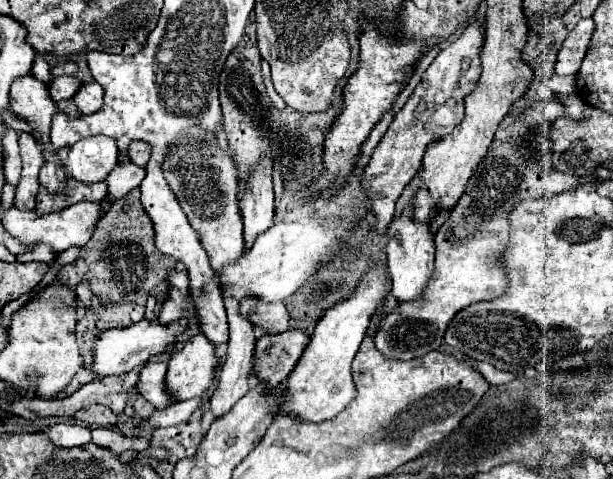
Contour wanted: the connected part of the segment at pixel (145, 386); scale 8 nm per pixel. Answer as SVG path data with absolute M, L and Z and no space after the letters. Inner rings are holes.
M166 362L146 364L142 366L138 374L138 392L154 406L154 408L166 408L172 404L170 394L164 388L164 376L166 376Z

